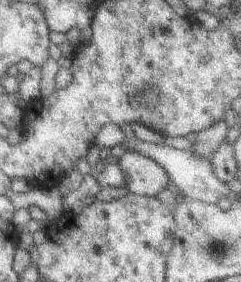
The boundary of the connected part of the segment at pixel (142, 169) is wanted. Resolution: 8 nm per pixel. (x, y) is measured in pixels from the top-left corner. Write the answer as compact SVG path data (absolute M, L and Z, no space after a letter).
M127 150L118 159L128 192L153 197L168 186L167 172L152 159Z

